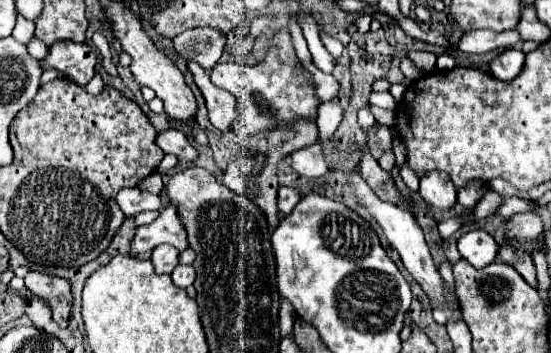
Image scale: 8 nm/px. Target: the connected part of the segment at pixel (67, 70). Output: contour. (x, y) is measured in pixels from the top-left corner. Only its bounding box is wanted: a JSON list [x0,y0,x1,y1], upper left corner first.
[40,39,98,85]

